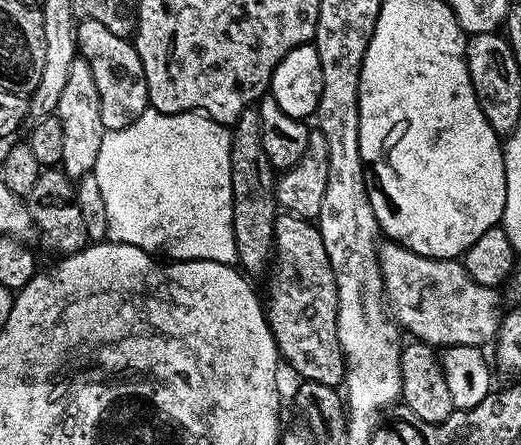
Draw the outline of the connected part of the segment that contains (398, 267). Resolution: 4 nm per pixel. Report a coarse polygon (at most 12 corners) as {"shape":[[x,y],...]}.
{"shape":[[379,246],[386,304],[432,347],[487,347],[500,294],[458,260]]}

